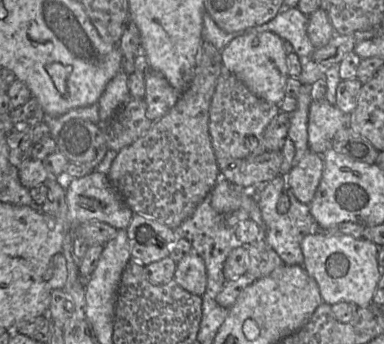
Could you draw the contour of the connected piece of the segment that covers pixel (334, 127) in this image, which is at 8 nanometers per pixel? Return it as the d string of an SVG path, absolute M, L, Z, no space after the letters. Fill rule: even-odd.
M325 98L313 100L309 107L308 145L311 152L323 155L332 148L336 133L349 125L349 115Z

